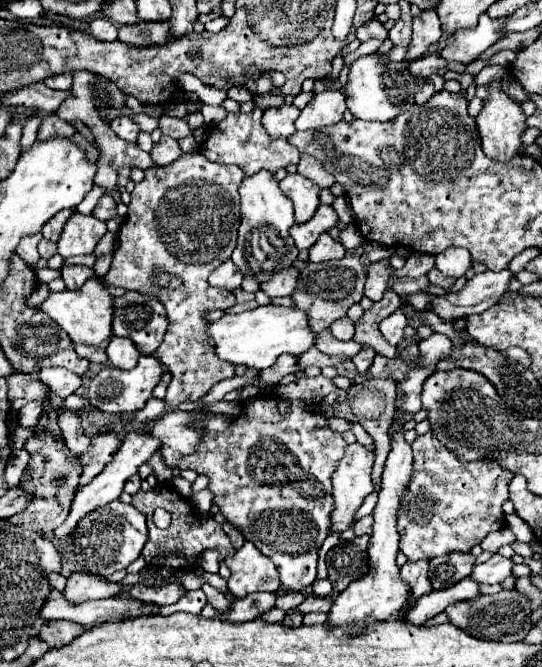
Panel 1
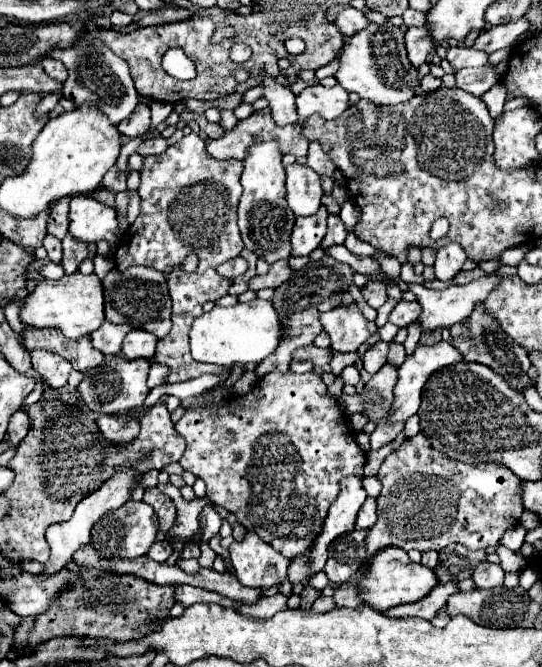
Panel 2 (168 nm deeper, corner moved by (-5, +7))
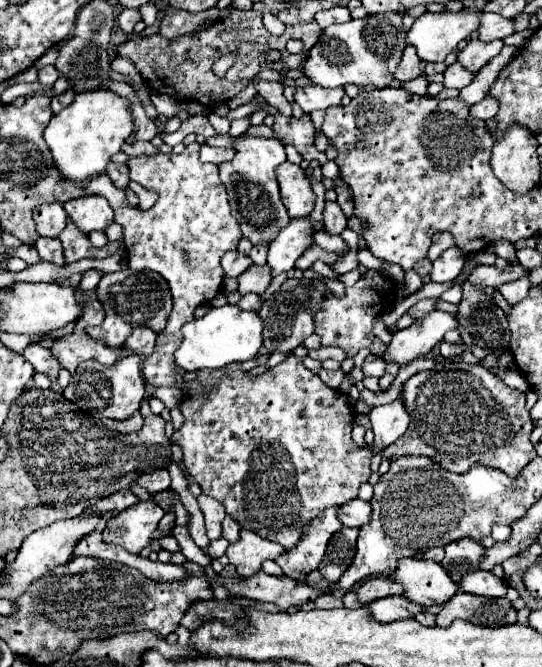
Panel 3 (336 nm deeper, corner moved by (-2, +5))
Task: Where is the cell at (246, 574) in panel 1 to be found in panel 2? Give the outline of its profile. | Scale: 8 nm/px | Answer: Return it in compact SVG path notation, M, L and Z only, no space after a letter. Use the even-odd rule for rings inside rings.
M247 533L243 541L233 541L229 555L239 583L253 589L267 589L285 581L291 563L257 533Z

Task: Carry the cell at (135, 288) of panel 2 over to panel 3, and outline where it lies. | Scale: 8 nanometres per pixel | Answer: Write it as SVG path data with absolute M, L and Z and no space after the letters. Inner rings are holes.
M124 269L124 271L102 275L96 293L98 293L98 299L110 305L120 317L126 319L126 323L130 323L132 327L138 327L138 325L152 327L156 333L160 333L166 327L168 315L172 311L172 295L170 295L166 279L148 269L144 271Z

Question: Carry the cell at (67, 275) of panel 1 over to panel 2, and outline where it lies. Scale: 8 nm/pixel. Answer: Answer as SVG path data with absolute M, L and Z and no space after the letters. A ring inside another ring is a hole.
M71 235L63 239L63 269L67 275L77 271L77 265L87 257L87 245L79 245L79 241L71 241Z

